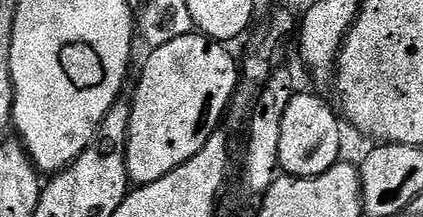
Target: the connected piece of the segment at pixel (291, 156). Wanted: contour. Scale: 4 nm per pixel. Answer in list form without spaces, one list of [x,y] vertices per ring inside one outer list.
[[[293,94],[286,114],[282,116],[282,133],[278,144],[280,171],[286,175],[318,177],[334,164],[341,162],[340,123],[332,107],[316,95]]]

